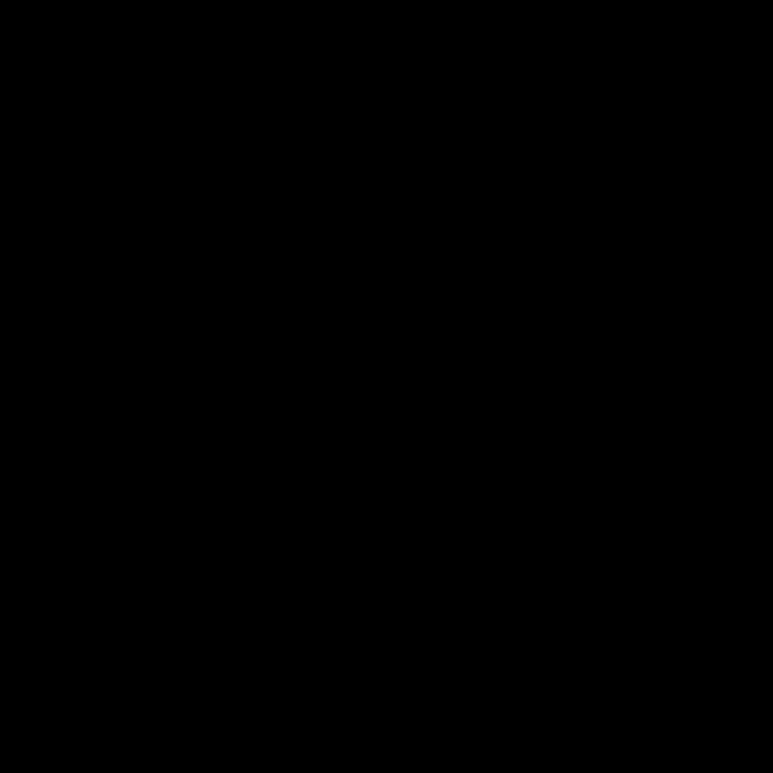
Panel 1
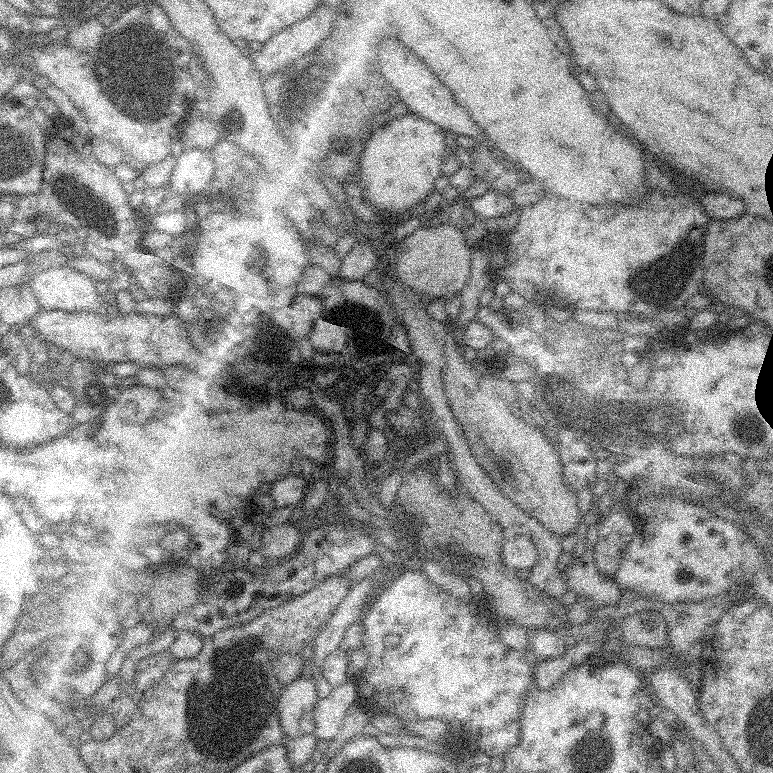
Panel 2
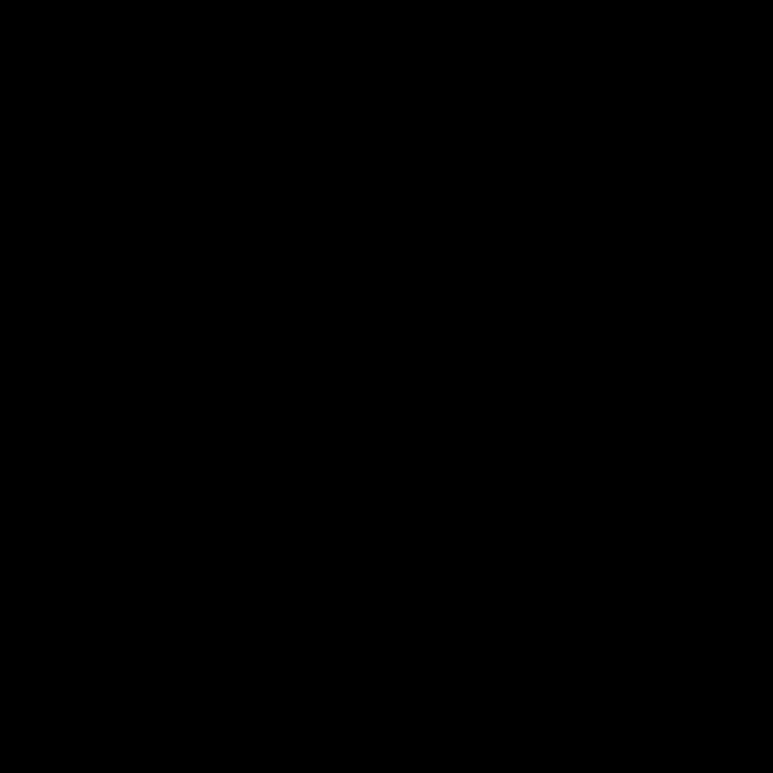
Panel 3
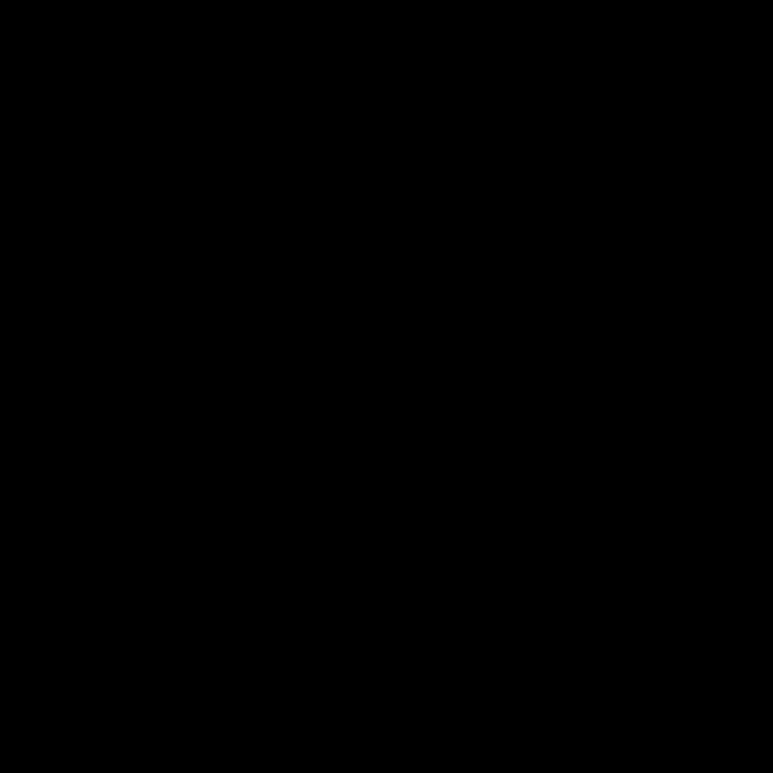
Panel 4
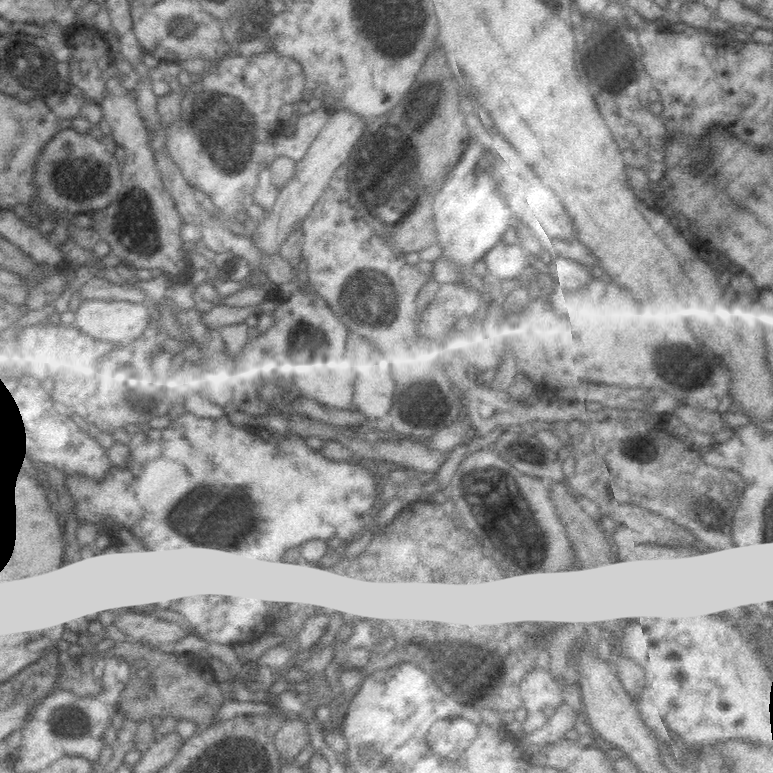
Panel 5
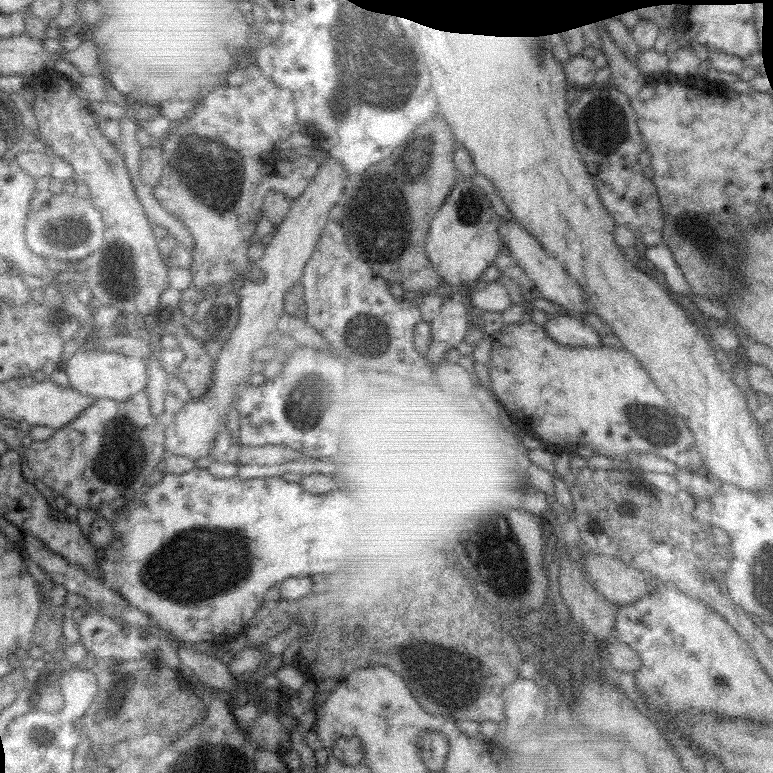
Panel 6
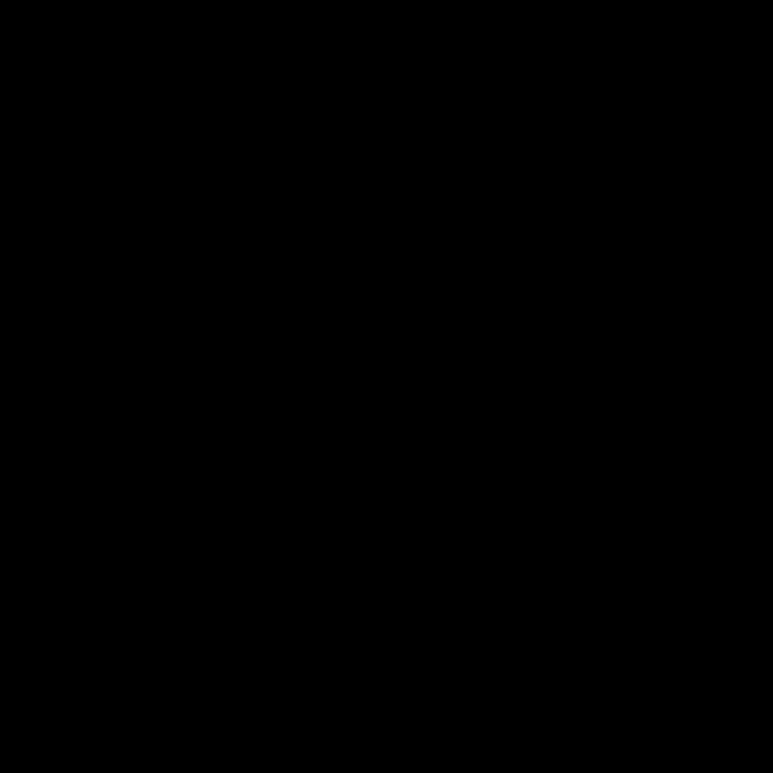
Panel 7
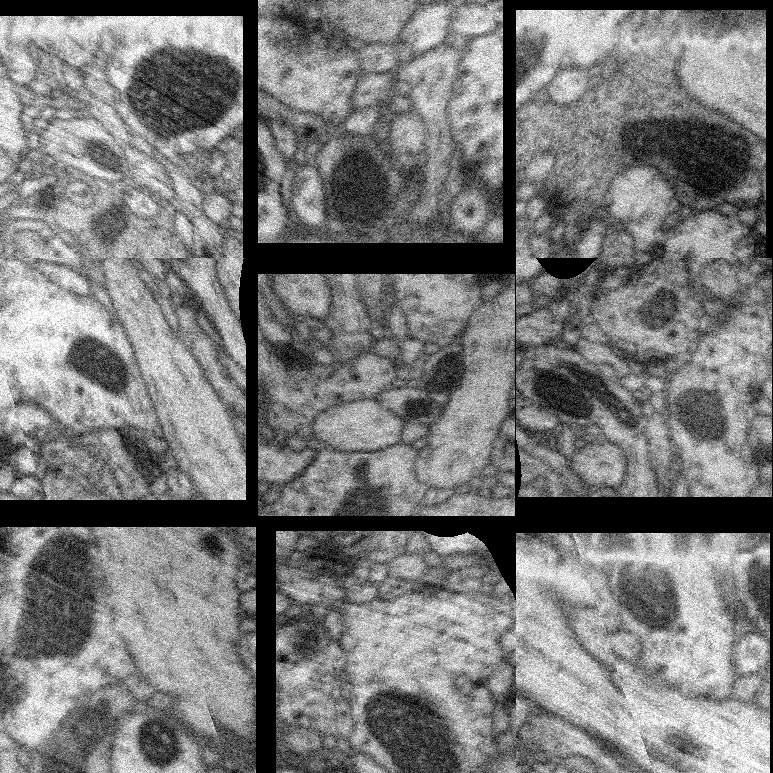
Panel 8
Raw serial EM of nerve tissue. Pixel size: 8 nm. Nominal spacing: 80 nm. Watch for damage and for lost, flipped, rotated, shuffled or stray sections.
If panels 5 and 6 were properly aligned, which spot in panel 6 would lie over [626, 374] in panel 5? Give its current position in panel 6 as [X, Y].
[610, 431]

